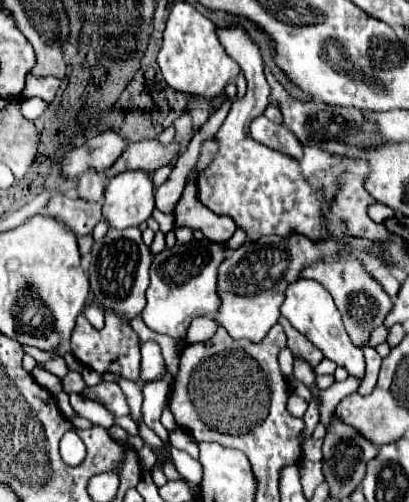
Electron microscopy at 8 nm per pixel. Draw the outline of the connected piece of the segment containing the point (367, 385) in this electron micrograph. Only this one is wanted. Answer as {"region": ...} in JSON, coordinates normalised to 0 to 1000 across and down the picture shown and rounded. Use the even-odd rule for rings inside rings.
{"region":[[[890,693],[890,709],[895,709],[895,749],[885,757],[885,769],[870,777],[875,785],[910,781],[919,753],[924,753],[924,737],[929,737],[929,717],[934,717],[914,693]]]}

